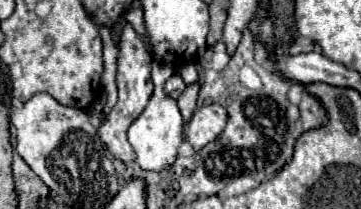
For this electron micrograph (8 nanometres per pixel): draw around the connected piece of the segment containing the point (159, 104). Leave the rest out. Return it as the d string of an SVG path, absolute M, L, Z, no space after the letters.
M157 61L153 63L153 71L151 71L151 77L153 77L153 83L155 83L153 97L147 103L145 111L131 123L131 127L127 131L129 143L137 153L135 161L143 171L165 171L165 169L169 169L175 163L177 151L183 143L185 121L181 117L181 111L179 111L177 103L163 93L163 83L173 75L173 71L175 69L171 65L163 65L163 63L157 63Z

